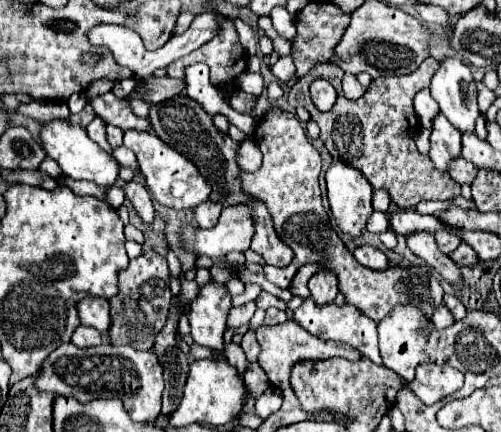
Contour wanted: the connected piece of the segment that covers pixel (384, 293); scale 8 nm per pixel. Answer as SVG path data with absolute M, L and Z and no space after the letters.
M271 108L263 120L255 126L257 146L263 152L263 166L257 172L243 172L243 190L261 198L275 222L275 230L279 238L295 252L293 264L281 270L267 270L265 276L279 288L289 288L295 272L305 264L321 264L325 270L337 274L339 292L345 296L347 304L357 306L365 316L381 322L395 306L417 306L419 310L435 310L443 304L443 288L433 270L411 266L411 268L387 268L383 272L361 266L353 254L345 248L341 238L329 224L329 216L321 204L321 188L319 188L319 172L321 172L321 156L309 142L301 122L295 114Z

